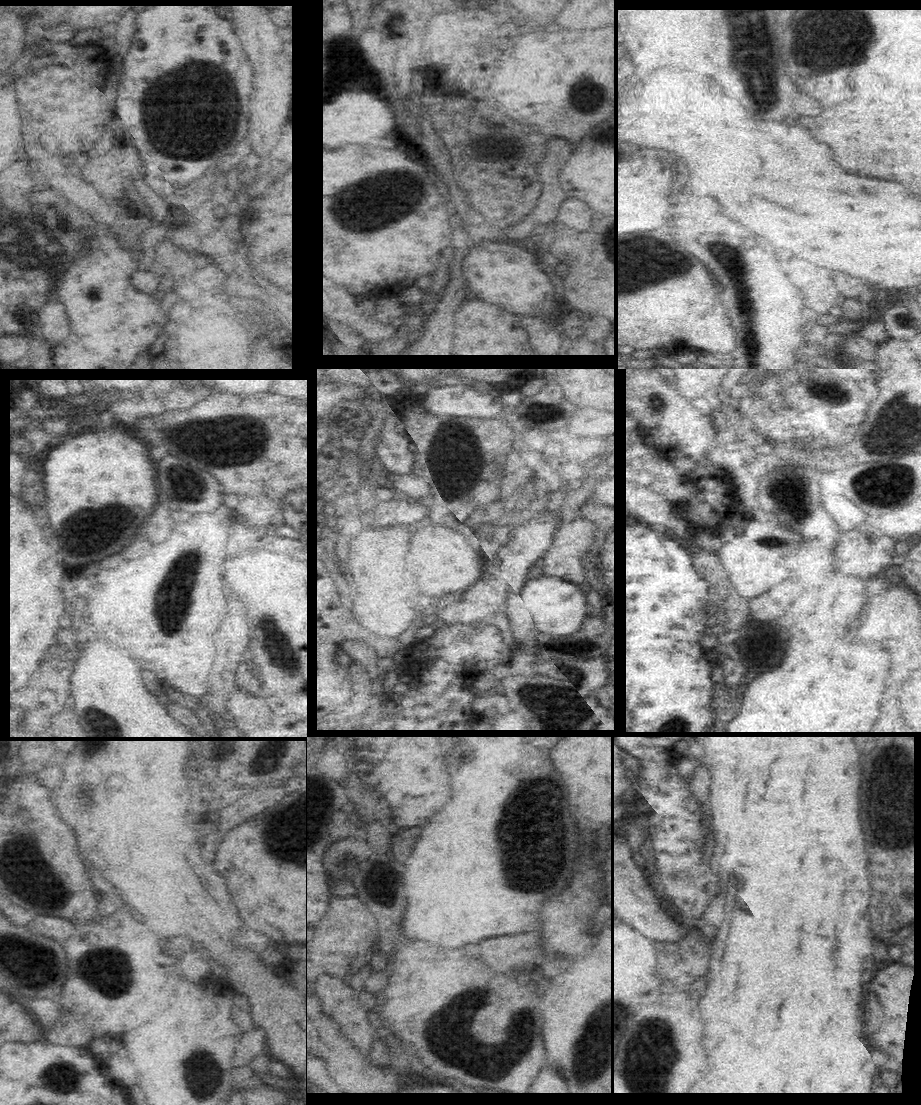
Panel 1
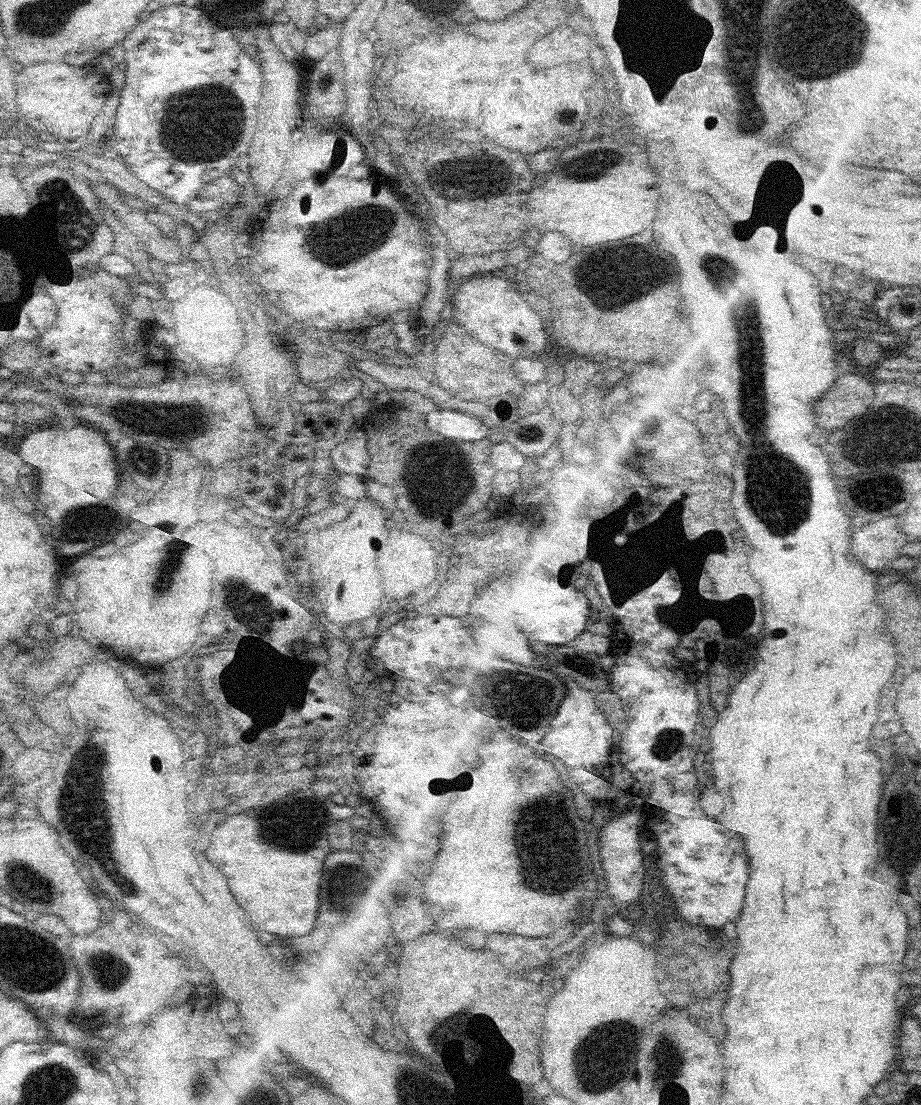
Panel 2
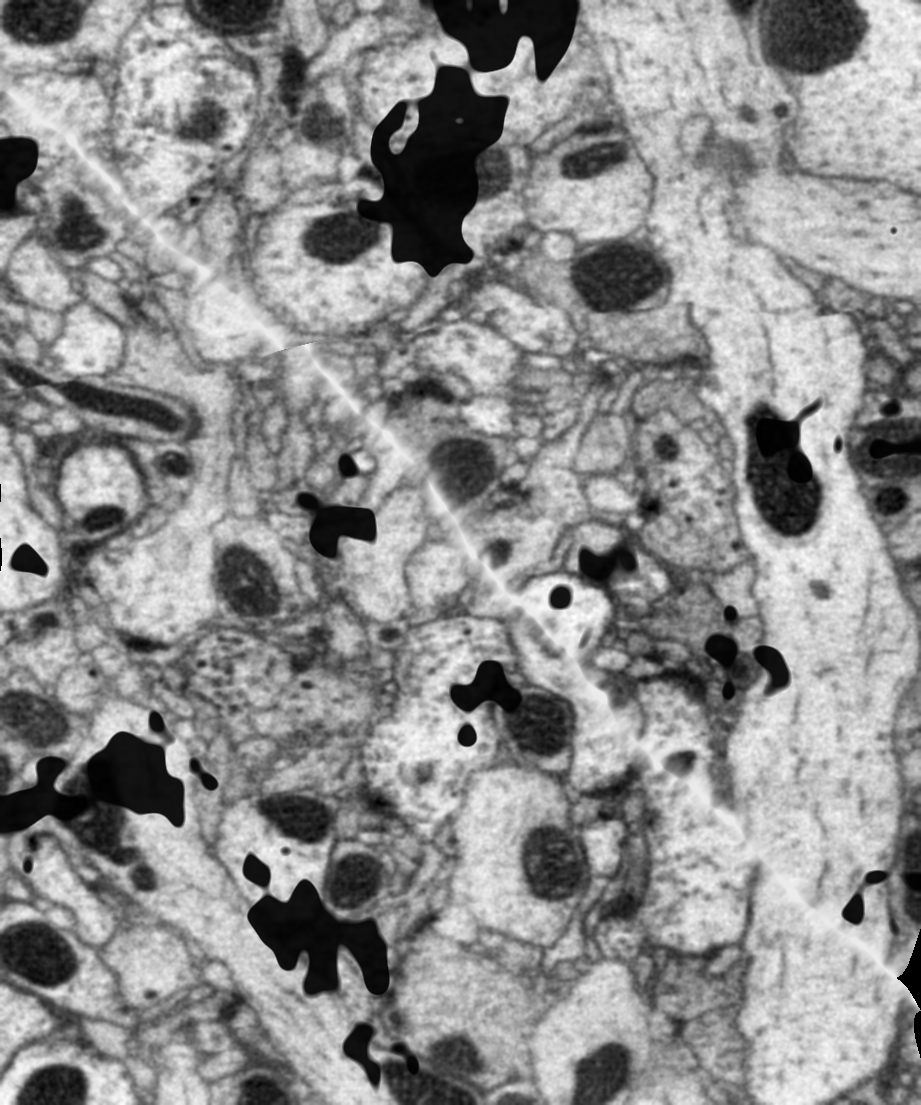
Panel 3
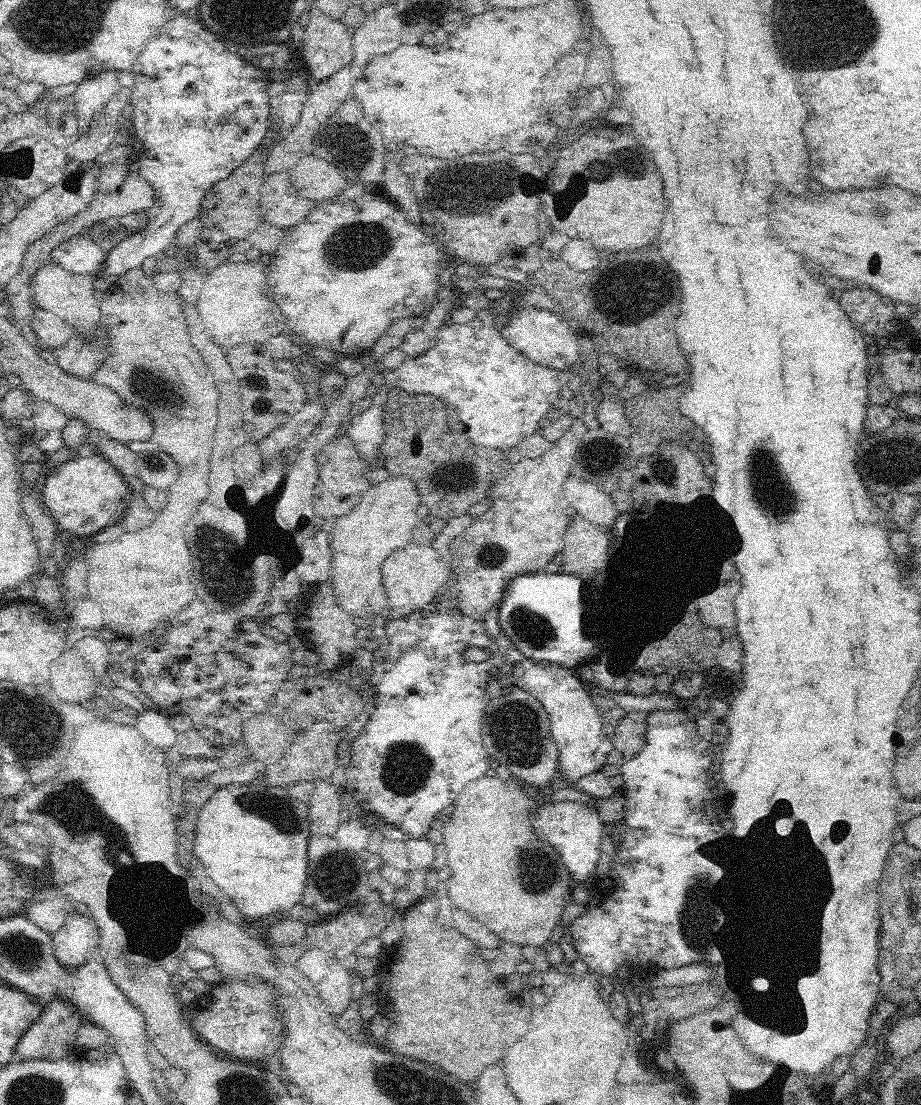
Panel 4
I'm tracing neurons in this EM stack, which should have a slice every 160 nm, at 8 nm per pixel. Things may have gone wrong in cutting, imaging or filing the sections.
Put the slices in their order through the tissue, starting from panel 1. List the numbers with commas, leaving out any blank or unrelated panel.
1, 2, 3, 4

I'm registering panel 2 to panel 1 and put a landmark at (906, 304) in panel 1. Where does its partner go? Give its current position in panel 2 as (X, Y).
(905, 294)

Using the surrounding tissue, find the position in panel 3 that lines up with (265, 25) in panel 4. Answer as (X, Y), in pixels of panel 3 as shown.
(248, 21)

